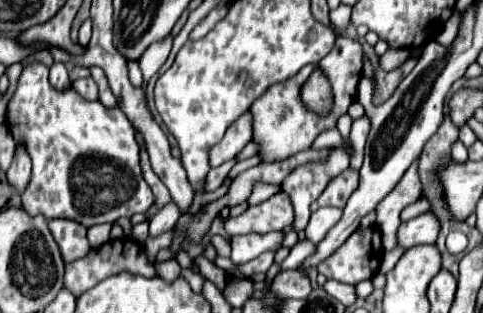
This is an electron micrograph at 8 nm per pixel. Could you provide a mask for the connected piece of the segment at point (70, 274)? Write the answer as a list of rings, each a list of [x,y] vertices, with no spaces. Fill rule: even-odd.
[[[125,237],[123,239],[109,239],[105,245],[91,249],[85,257],[75,259],[75,261],[65,265],[65,289],[69,289],[75,297],[79,297],[81,293],[85,293],[91,287],[95,287],[97,283],[101,283],[103,279],[117,275],[117,273],[123,273],[123,271],[137,273],[143,277],[155,277],[157,275],[155,265],[149,263],[147,253],[145,253],[141,243],[137,243],[133,239],[125,239]]]

